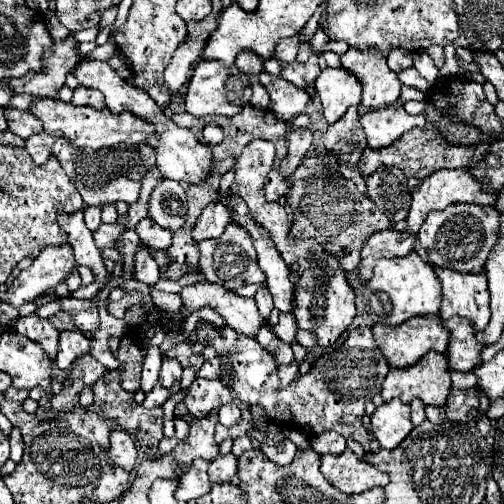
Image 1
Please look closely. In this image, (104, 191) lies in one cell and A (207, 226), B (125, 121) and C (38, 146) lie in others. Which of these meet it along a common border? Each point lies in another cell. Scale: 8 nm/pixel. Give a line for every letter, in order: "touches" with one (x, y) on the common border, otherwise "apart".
A: apart
B: touches (101, 147)
C: touches (51, 146)

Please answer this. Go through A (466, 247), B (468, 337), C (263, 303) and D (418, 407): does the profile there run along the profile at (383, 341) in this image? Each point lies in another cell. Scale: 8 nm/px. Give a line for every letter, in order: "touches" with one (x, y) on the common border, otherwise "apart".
A: apart
B: touches (450, 335)
C: apart
D: apart

